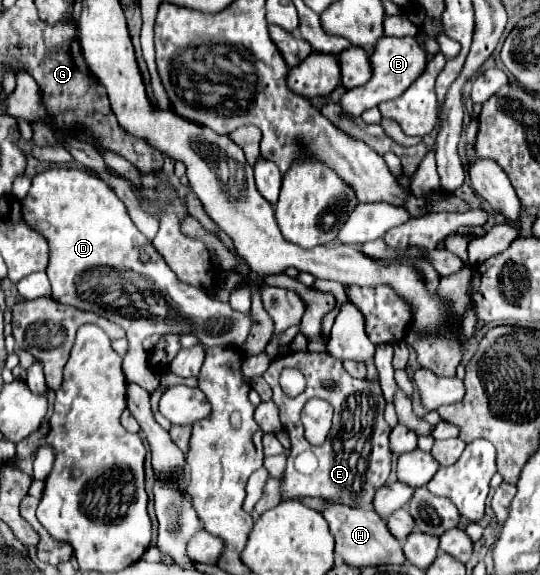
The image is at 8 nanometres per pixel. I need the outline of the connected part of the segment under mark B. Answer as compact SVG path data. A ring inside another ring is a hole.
M383 36L373 54L371 54L371 62L373 62L373 78L359 86L359 88L351 88L345 92L341 104L345 114L349 116L361 116L363 110L377 106L379 102L385 100L393 100L397 96L401 96L425 70L427 64L427 50L417 42L417 38L405 36L405 38L395 38L395 36Z

